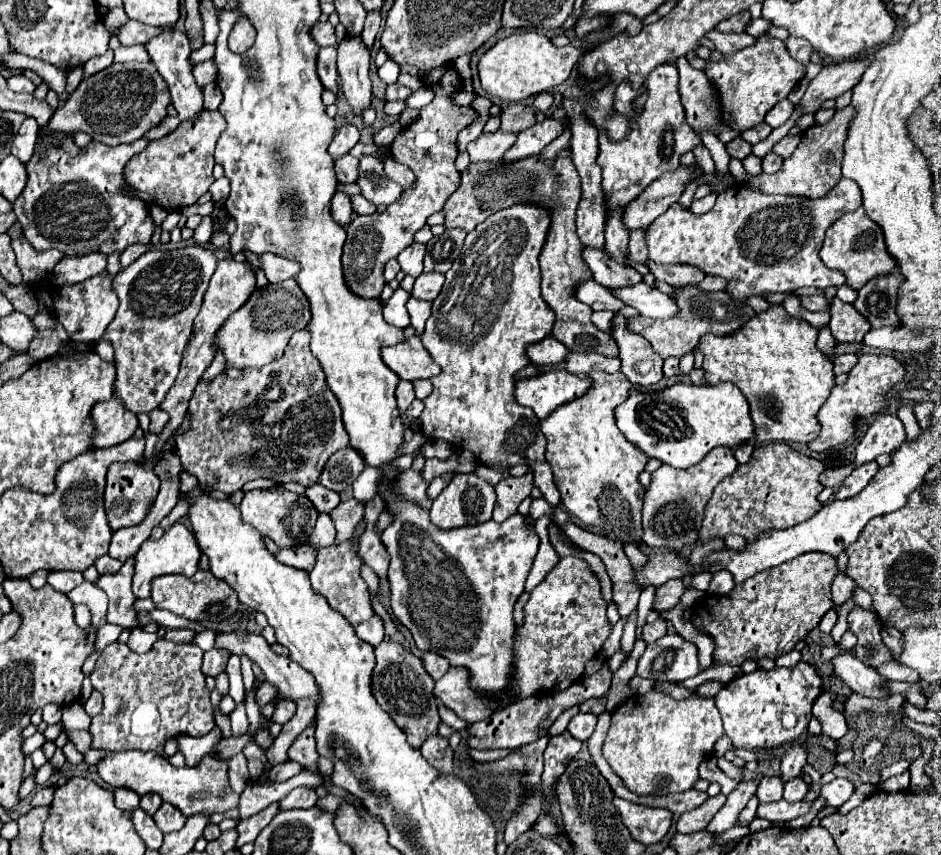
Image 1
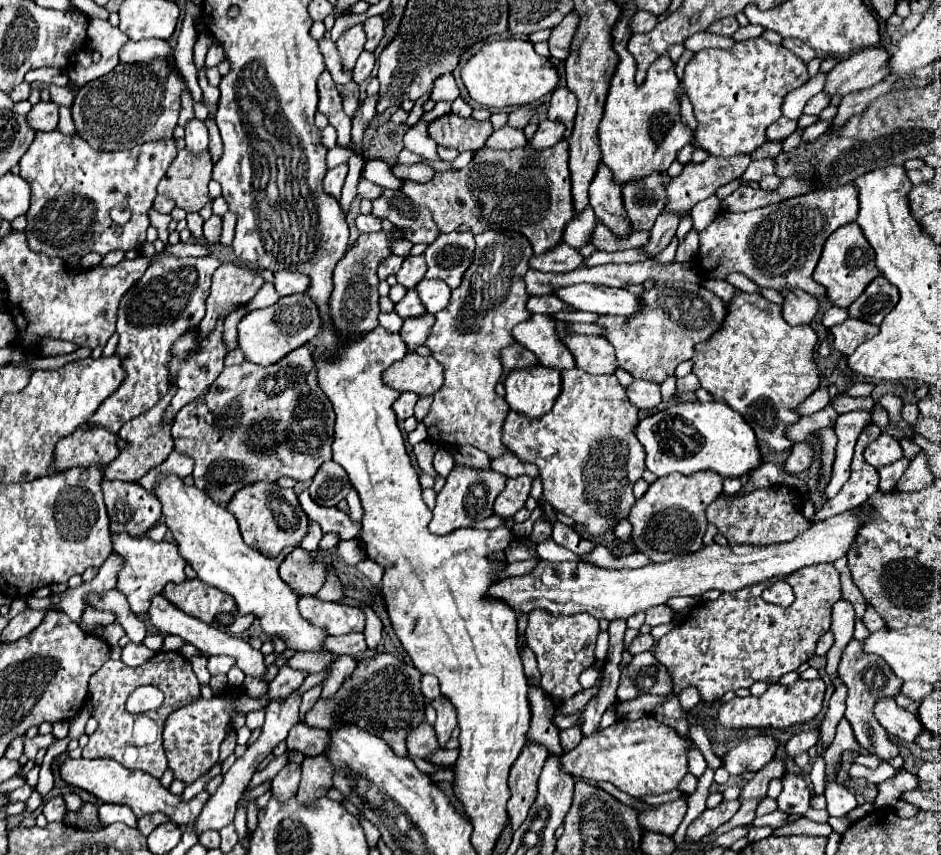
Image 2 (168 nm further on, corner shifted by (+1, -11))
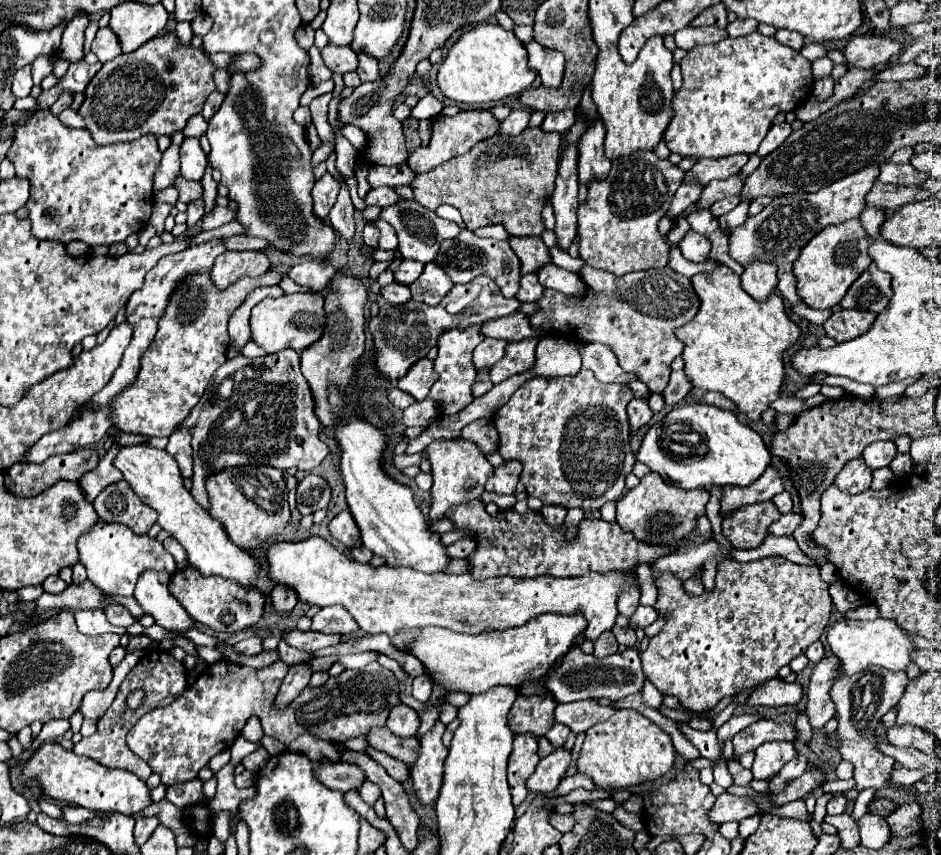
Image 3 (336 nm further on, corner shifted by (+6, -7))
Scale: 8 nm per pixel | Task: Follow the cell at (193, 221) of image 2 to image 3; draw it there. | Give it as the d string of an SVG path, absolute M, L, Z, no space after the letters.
M202 200L188 204L188 220L186 220L188 228L196 226L202 220L202 214L204 214L204 202Z

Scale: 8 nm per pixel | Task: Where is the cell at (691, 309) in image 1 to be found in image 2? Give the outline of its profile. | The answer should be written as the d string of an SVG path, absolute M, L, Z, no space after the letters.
M655 282L653 288L645 290L639 298L641 306L639 312L635 312L633 316L599 316L595 324L605 330L605 340L609 340L609 344L615 348L617 362L623 370L627 370L633 378L661 384L665 378L675 374L675 368L681 362L693 356L693 346L697 342L707 340L715 330L719 330L719 324L725 318L725 302L721 302L721 298L709 292L705 286L691 282Z

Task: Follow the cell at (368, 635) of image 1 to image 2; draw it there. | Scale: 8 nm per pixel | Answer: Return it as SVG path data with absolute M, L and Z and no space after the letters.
M343 634L343 636L327 636L323 648L333 654L361 656L367 650L363 634Z

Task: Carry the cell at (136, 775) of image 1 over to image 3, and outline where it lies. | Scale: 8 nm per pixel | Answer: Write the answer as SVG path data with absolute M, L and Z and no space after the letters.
M58 742L42 744L36 750L36 754L28 760L22 774L28 780L28 784L42 788L46 796L72 802L84 808L112 810L126 816L134 816L152 804L148 784L144 780L138 780L138 776L134 776L132 772L102 766L88 756L78 756L70 750L64 750Z

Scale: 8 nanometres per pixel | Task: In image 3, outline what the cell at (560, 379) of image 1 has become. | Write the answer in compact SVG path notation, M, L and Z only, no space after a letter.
M522 340L522 342L510 342L506 348L506 356L492 366L490 380L502 382L510 376L522 374L526 370L532 370L536 364L536 344L538 340Z

